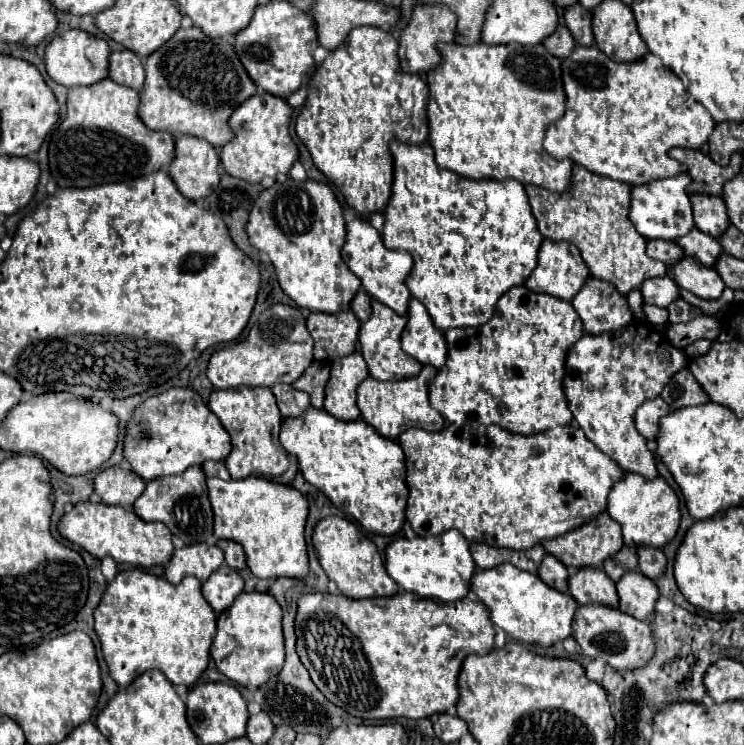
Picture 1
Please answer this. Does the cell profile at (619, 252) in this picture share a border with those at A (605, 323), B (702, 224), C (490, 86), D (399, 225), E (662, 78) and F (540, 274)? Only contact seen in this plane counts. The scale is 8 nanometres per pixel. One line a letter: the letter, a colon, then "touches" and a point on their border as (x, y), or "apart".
A: touches (611, 284)
B: apart
C: touches (550, 189)
D: touches (531, 213)
E: touches (601, 174)
F: touches (576, 247)

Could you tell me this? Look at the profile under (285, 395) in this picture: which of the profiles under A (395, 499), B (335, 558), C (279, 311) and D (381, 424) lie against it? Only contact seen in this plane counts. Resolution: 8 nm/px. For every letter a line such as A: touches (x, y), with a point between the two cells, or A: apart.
A: touches (298, 414)
B: apart
C: touches (282, 382)
D: apart

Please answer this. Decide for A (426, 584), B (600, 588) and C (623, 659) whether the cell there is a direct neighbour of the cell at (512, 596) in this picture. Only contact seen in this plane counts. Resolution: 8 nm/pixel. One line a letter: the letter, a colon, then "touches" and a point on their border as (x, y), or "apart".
A: touches (470, 580)
B: touches (573, 598)
C: touches (572, 620)

